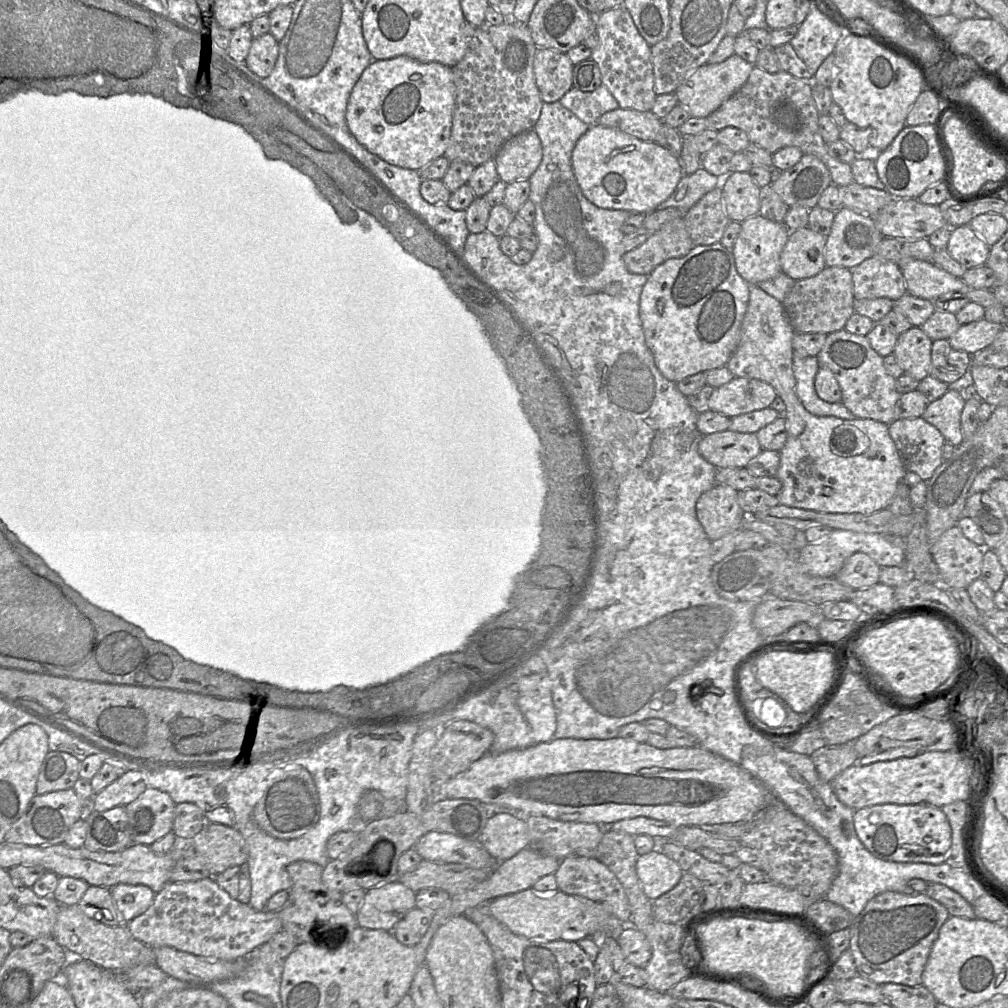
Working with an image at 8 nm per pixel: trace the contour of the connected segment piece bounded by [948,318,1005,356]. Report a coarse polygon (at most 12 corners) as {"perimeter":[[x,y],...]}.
{"perimeter":[[982,318],[948,339],[971,356],[989,347],[1005,324]]}

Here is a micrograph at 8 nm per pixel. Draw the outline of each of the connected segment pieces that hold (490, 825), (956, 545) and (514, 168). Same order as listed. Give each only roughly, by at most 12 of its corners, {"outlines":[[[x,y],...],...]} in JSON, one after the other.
{"outlines":[[[507,813],[488,819],[478,842],[494,861],[529,846],[527,824]],[[957,525],[930,553],[945,588],[981,576],[984,548]],[[534,129],[493,158],[499,180],[529,180],[543,158]]]}

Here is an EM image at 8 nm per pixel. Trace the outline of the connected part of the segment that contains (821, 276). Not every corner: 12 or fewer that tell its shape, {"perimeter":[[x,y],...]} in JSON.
{"perimeter":[[826,266],[782,304],[795,333],[830,334],[855,313],[851,270]]}

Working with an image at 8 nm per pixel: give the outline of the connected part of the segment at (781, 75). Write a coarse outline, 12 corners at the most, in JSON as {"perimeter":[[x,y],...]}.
{"perimeter":[[754,66],[706,118],[770,154],[797,147],[836,186],[851,164],[828,153],[811,82]]}

